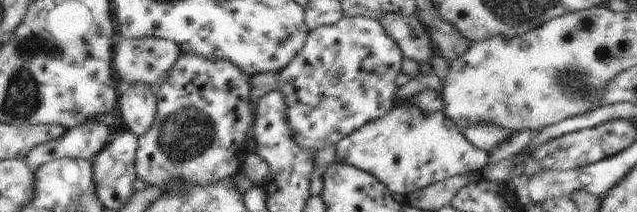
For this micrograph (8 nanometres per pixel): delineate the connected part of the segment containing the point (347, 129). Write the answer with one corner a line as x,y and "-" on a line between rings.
343,16
337,24
320,26
310,31
297,56
284,69
277,72
277,89
282,90
284,94
290,128
295,132
293,140
302,147
317,152
318,148
337,144
366,122
377,120
401,102
418,106
426,113
441,111
444,102
441,93
437,91
424,90
415,98
405,101
396,98
399,87
395,85
395,78
400,73
403,57
399,45
388,36
383,25
367,17

